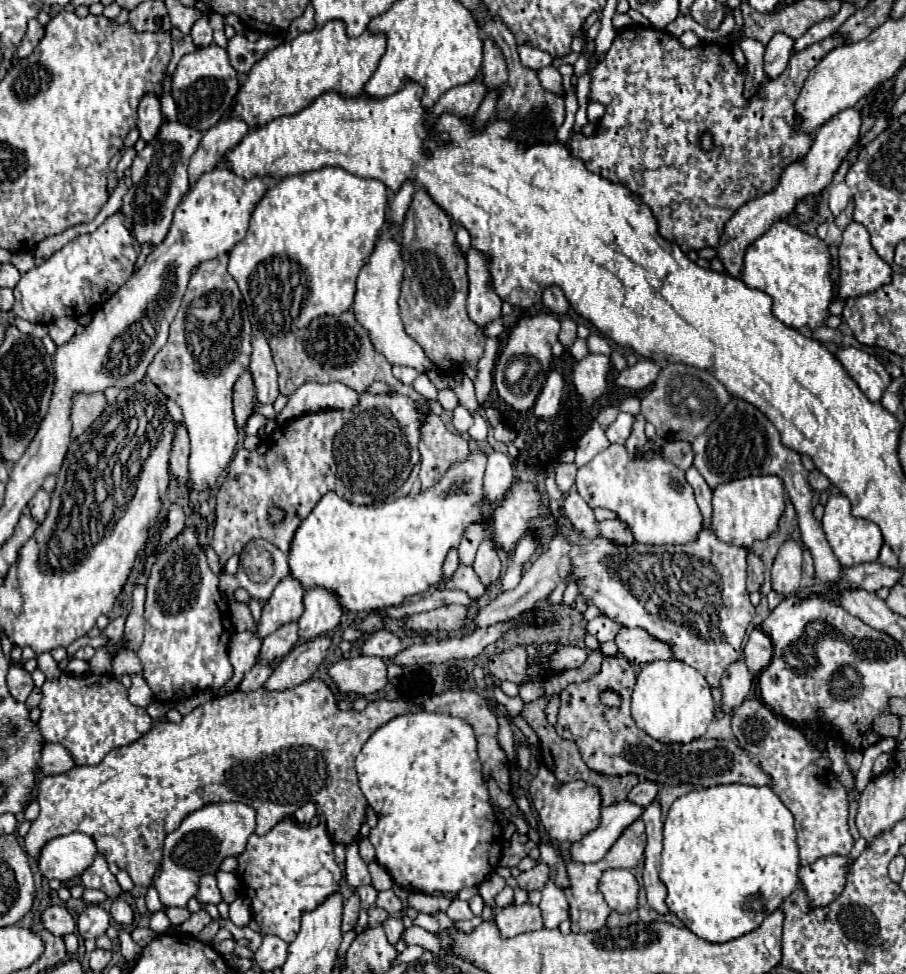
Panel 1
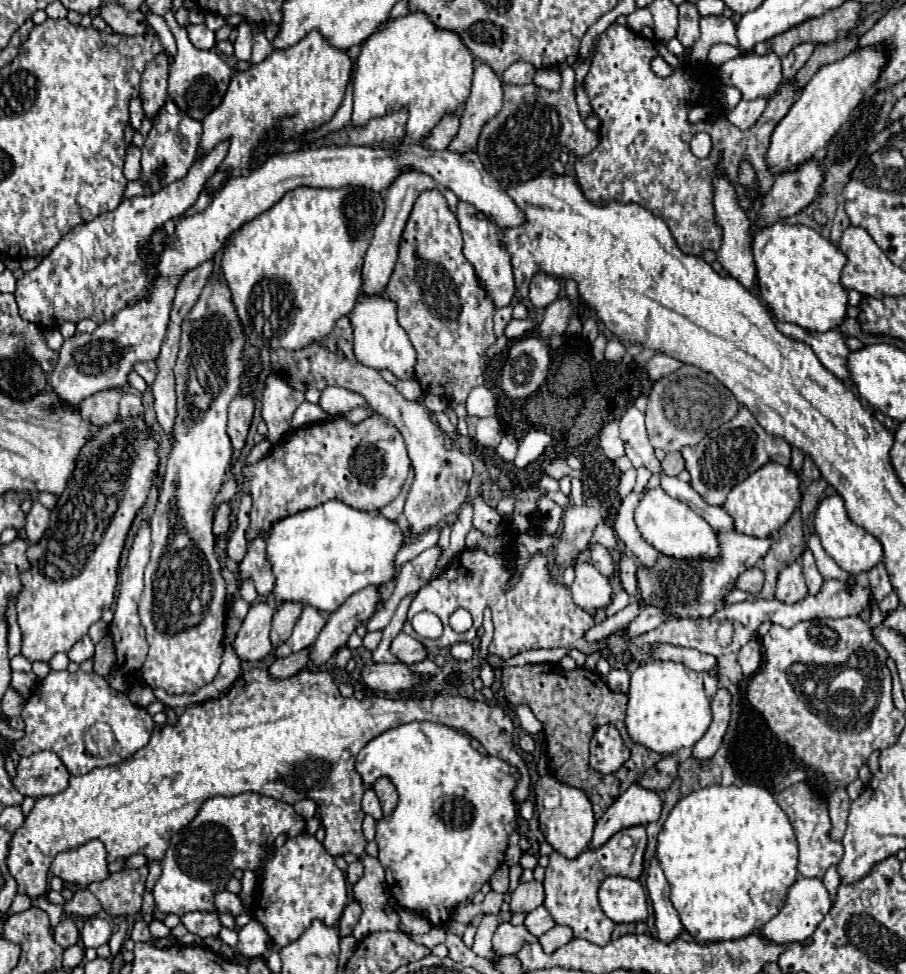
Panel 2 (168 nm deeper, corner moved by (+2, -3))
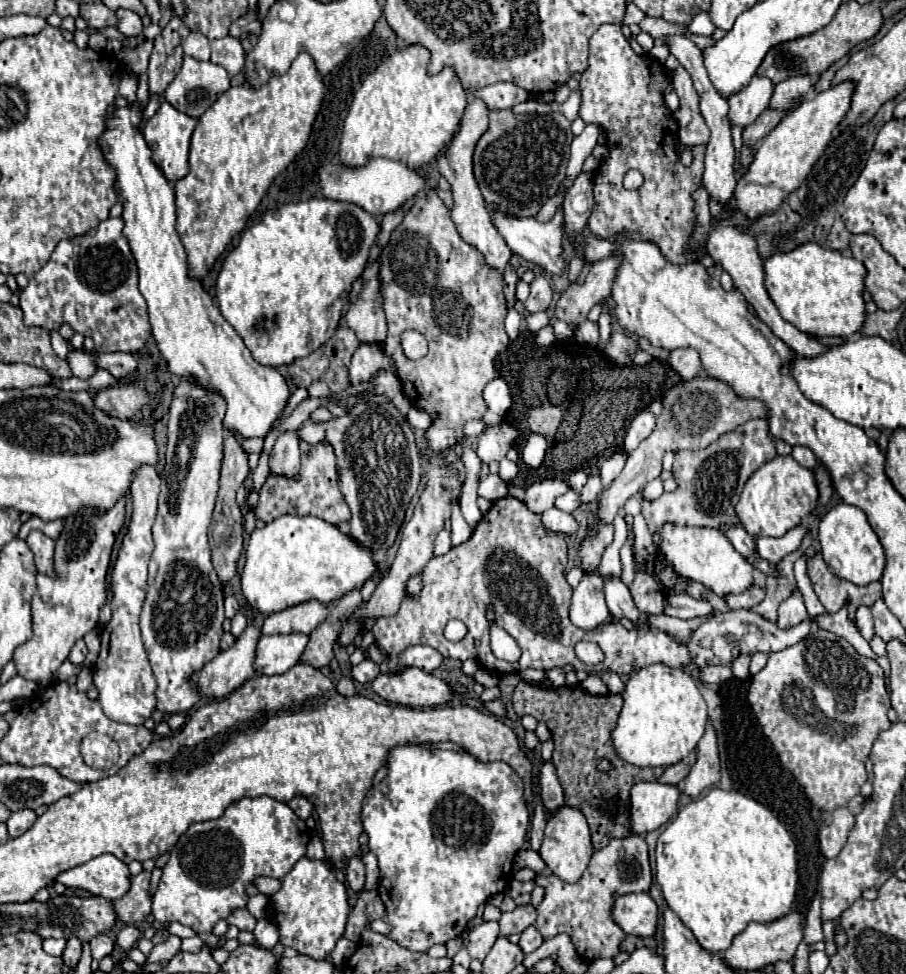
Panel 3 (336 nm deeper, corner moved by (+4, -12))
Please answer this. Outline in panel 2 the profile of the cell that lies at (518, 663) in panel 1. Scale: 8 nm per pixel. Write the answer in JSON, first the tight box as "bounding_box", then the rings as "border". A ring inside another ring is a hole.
{"bounding_box":[502,663,662,819],"border":[[[540,663],[540,665],[520,665],[520,667],[504,667],[502,669],[502,689],[506,699],[516,705],[528,705],[536,719],[544,725],[546,735],[546,755],[548,755],[548,771],[564,785],[582,789],[592,801],[596,819],[632,785],[638,783],[644,771],[655,765],[662,756],[641,744],[634,743],[626,731],[626,703],[628,697],[624,693],[614,693],[602,681],[596,671],[586,667],[576,667],[574,671],[564,671],[560,665]],[[596,725],[614,725],[624,743],[632,749],[632,757],[610,775],[600,775],[598,771],[588,767],[588,745],[594,735]]]}

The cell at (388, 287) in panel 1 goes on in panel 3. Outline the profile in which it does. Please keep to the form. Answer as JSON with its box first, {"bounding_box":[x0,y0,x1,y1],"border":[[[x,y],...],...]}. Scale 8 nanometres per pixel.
{"bounding_box":[348,344,396,384],"border":[[[360,344],[360,348],[352,356],[350,374],[348,374],[350,376],[350,384],[368,382],[382,368],[390,368],[392,372],[396,372],[394,366],[392,366],[392,362],[390,362],[390,358],[382,350],[382,346]]]}

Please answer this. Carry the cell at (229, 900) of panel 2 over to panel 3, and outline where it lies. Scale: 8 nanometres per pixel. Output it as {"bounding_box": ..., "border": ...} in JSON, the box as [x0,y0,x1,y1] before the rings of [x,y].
{"bounding_box":[226,910,256,930],"border":[[[236,910],[226,920],[228,920],[228,924],[238,926],[240,930],[254,930],[254,926],[256,926],[256,918],[248,910]]]}

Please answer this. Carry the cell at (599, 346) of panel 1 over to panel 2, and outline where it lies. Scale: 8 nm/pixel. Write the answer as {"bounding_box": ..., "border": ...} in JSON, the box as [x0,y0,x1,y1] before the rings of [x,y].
{"bounding_box":[606,339,624,361],"border":[[[610,339],[608,345],[606,345],[606,361],[622,361],[624,359],[624,345],[616,339]]]}

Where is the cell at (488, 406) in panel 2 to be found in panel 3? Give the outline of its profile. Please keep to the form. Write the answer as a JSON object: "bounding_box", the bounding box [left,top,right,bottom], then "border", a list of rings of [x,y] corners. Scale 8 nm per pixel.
{"bounding_box":[482,378,512,426],"border":[[[496,378],[492,380],[486,388],[484,388],[484,400],[488,404],[486,414],[482,416],[482,420],[486,422],[486,426],[494,426],[502,420],[502,416],[506,414],[506,410],[512,404],[512,396],[510,396],[510,388],[506,384],[504,378]]]}

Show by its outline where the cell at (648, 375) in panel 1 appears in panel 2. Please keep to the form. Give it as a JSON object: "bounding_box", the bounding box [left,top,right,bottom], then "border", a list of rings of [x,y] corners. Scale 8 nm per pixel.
{"bounding_box":[644,353,682,381],"border":[[[656,353],[656,355],[648,361],[648,365],[646,365],[644,369],[648,371],[648,377],[650,377],[652,381],[658,381],[660,377],[664,377],[664,375],[668,375],[668,373],[676,371],[680,365],[682,365],[680,361],[676,361],[676,359],[672,359],[672,357],[668,357],[668,355]]]}

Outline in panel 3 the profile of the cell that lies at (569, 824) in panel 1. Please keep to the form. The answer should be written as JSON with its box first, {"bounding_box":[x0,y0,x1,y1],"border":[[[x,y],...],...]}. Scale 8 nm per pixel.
{"bounding_box":[540,806,592,882],"border":[[[564,806],[548,820],[540,856],[546,862],[546,866],[552,870],[552,874],[556,874],[564,882],[576,882],[584,874],[592,856],[592,842],[590,842],[590,830],[582,812],[578,812],[576,808]]]}

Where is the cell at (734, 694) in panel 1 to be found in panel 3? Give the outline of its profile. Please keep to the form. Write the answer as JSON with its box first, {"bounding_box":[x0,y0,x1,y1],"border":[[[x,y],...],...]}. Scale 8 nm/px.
{"bounding_box":[682,724,720,798],"border":[[[706,724],[706,734],[698,744],[698,760],[692,766],[690,774],[684,780],[682,792],[690,798],[700,796],[702,790],[716,786],[720,782],[720,760],[718,760],[718,744],[714,726]]]}

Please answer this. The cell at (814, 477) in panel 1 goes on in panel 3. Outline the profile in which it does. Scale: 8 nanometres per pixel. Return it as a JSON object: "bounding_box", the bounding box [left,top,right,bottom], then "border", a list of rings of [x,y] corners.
{"bounding_box":[792,446,816,468],"border":[[[794,446],[792,456],[794,456],[794,458],[796,458],[796,462],[798,462],[798,464],[802,464],[804,468],[814,468],[814,466],[816,466],[816,456],[812,454],[812,450],[810,450],[810,448]]]}

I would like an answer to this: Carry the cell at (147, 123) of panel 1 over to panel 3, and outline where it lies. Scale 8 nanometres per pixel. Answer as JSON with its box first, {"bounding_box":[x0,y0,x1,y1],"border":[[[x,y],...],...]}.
{"bounding_box":[148,16,190,94],"border":[[[172,16],[162,34],[154,38],[154,50],[150,54],[148,66],[150,94],[164,94],[170,80],[174,80],[178,68],[182,66],[182,42],[188,34],[190,30],[186,28],[186,24],[178,16]]]}

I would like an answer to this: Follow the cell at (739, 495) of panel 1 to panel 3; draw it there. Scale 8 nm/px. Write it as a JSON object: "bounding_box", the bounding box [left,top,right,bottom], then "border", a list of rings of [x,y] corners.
{"bounding_box":[736,456,818,536],"border":[[[776,456],[774,460],[768,460],[766,464],[762,464],[762,468],[758,468],[748,478],[740,494],[736,514],[742,520],[742,526],[746,528],[746,532],[750,532],[752,536],[784,536],[790,528],[798,526],[816,508],[816,504],[818,504],[818,486],[816,486],[814,470],[800,466],[792,456]]]}

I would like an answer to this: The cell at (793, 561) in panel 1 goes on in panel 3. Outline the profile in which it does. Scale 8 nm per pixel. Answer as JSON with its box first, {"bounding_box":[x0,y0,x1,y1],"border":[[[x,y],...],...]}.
{"bounding_box":[776,590,810,628],"border":[[[794,590],[794,594],[780,604],[778,622],[776,622],[776,624],[778,624],[780,628],[792,628],[794,624],[800,624],[800,622],[806,620],[806,618],[810,618],[810,616],[808,616],[808,612],[806,612],[804,600],[802,600],[800,592]]]}

